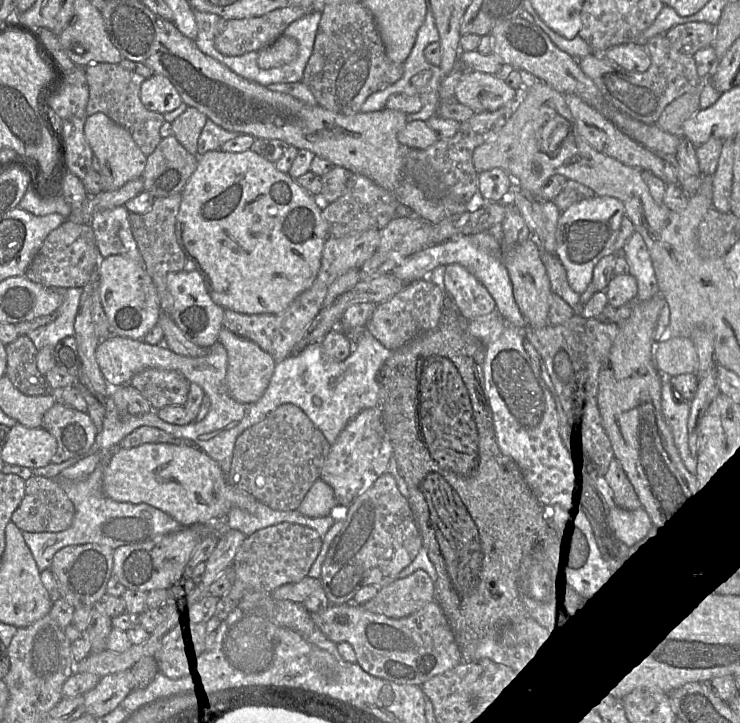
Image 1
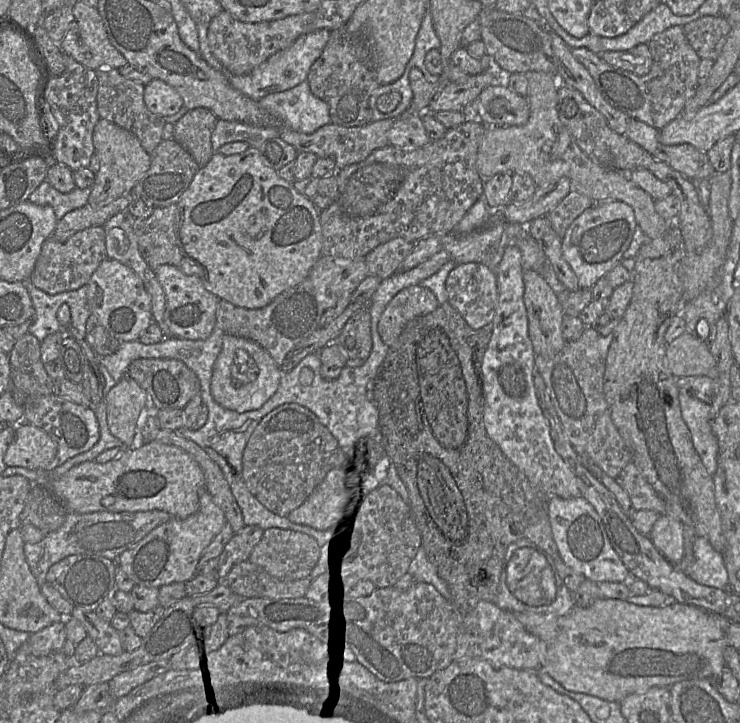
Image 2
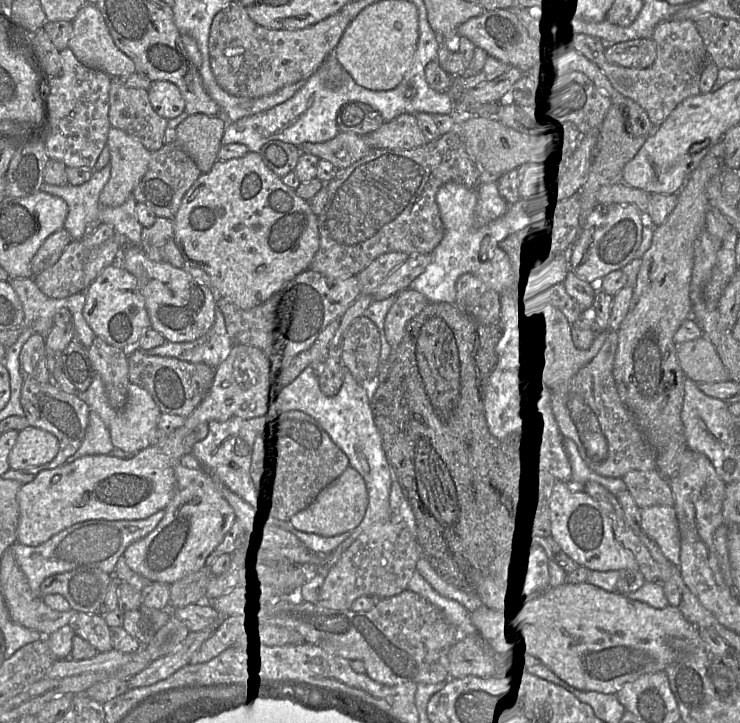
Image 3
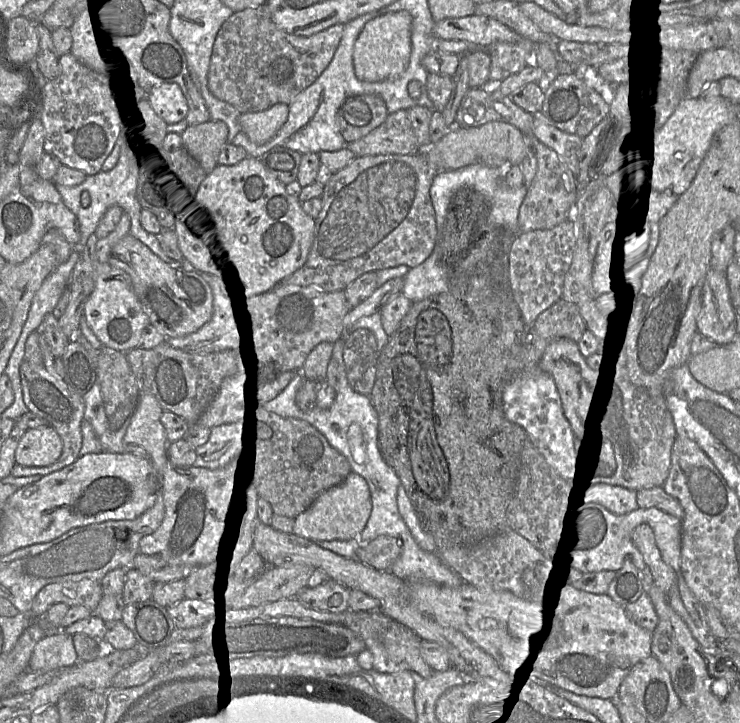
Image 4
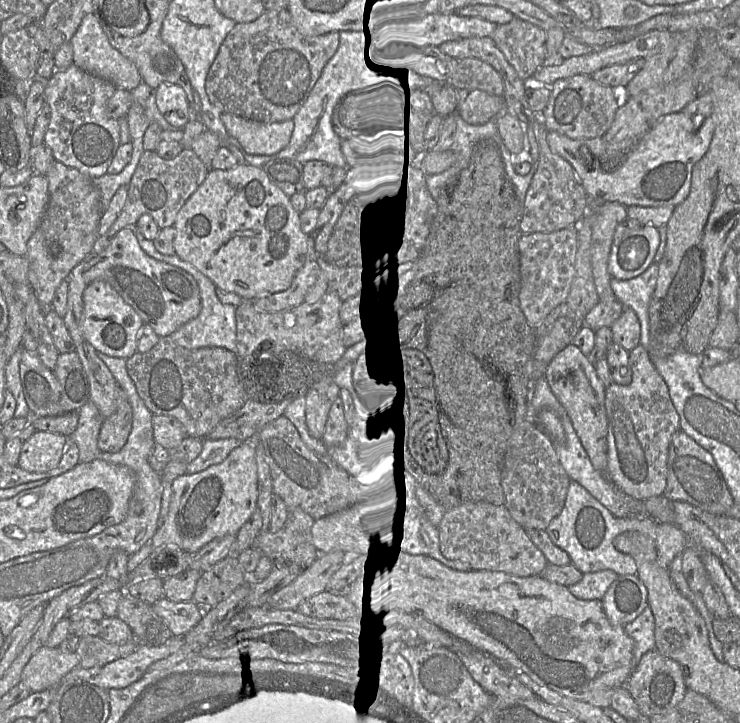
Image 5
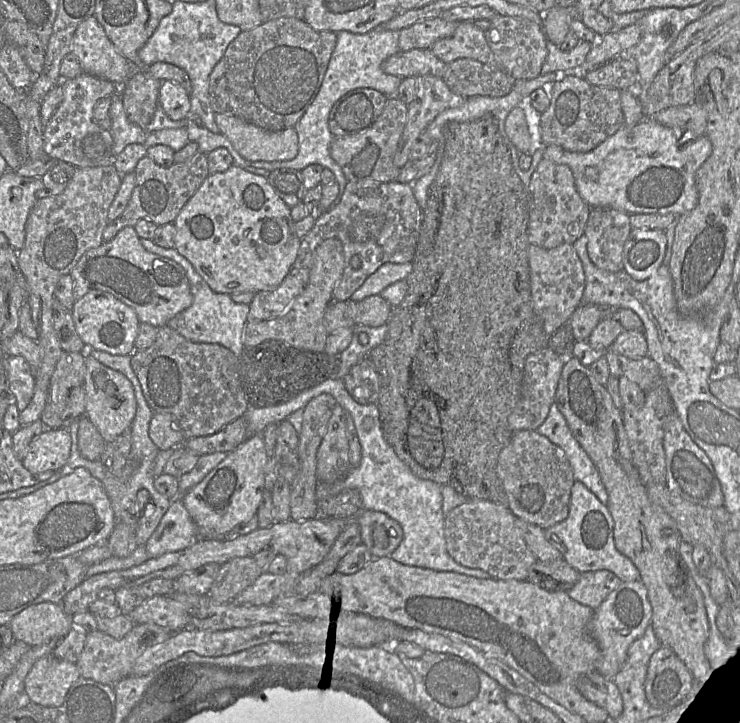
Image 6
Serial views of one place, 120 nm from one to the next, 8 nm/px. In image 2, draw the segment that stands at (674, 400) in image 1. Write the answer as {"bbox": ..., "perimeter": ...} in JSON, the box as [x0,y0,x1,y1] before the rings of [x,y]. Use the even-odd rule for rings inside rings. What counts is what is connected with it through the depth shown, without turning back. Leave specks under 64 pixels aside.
{"bbox":[678,388,718,476],"perimeter":[[[679,388],[678,400],[692,445],[707,473],[713,476],[717,470],[718,442],[712,431],[711,405],[700,401],[685,388]]]}

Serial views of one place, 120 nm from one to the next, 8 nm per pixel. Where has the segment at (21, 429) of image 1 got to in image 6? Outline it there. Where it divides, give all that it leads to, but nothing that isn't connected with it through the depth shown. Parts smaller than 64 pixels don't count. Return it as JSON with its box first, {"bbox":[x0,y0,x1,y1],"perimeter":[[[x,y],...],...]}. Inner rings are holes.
{"bbox":[23,428,71,474],"perimeter":[[[46,428],[28,446],[23,466],[33,474],[58,471],[70,458],[71,436],[67,428]]]}

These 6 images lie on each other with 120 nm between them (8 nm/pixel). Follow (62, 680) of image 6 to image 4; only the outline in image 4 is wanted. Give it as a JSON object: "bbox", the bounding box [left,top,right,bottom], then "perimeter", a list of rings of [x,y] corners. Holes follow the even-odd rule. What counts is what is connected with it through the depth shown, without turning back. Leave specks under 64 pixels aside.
{"bbox":[29,630,79,671],"perimeter":[[[60,630],[40,640],[29,661],[29,671],[68,668],[79,662],[72,636]]]}

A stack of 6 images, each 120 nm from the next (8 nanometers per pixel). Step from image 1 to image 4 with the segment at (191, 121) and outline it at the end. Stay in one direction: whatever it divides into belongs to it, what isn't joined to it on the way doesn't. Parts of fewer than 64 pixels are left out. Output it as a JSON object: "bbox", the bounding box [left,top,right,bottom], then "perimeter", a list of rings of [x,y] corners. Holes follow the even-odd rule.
{"bbox":[181,119,227,175],"perimeter":[[[210,119],[187,126],[181,133],[181,147],[207,175],[218,165],[218,157],[227,144],[227,136],[227,125],[223,121]]]}

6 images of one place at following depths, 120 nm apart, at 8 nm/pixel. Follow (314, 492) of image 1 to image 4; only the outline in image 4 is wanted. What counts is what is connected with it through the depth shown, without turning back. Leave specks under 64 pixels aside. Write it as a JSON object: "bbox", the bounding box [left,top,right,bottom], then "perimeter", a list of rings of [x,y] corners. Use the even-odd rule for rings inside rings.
{"bbox":[294,470,372,540],"perimeter":[[[353,470],[345,480],[322,493],[312,507],[295,519],[294,534],[308,540],[358,540],[372,510],[371,494],[364,477]]]}

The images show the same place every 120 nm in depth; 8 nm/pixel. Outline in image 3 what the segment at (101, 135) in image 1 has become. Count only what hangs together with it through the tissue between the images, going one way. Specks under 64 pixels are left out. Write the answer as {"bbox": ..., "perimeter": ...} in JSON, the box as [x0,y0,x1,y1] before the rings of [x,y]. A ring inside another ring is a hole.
{"bbox":[99,127,151,207],"perimeter":[[[112,127],[106,147],[110,153],[111,175],[104,186],[99,202],[105,207],[123,204],[148,170],[151,152],[134,136]]]}

